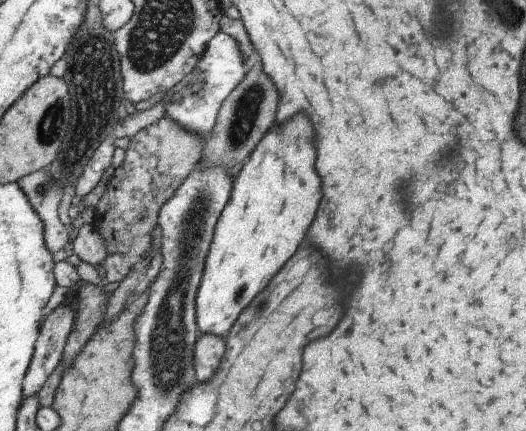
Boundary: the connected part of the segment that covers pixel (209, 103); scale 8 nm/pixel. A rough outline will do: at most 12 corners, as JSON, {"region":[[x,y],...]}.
{"region":[[221,30],[195,68],[201,84],[164,117],[203,138],[244,78],[238,43]]}

